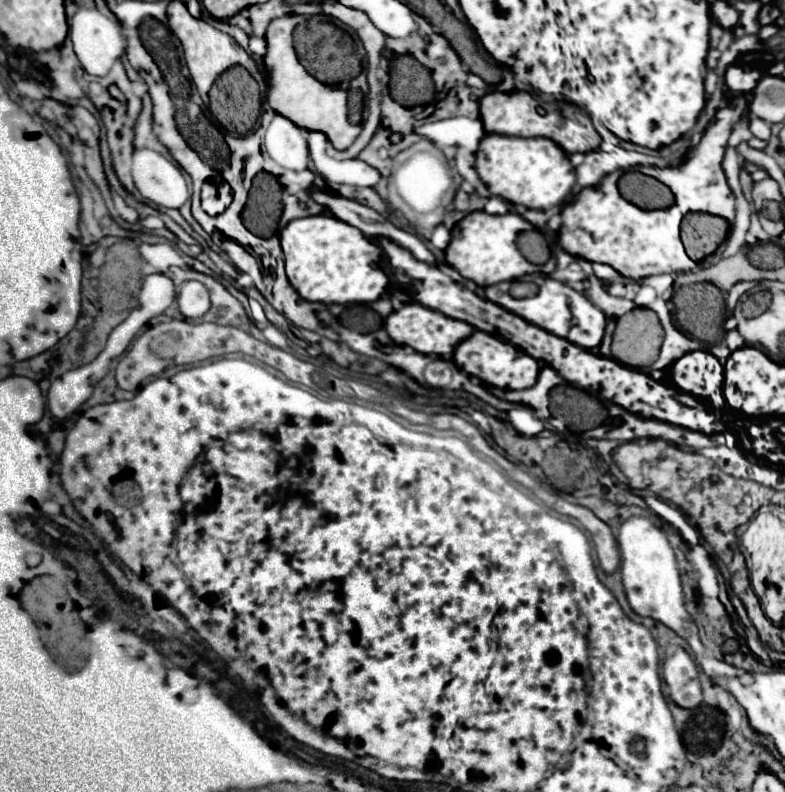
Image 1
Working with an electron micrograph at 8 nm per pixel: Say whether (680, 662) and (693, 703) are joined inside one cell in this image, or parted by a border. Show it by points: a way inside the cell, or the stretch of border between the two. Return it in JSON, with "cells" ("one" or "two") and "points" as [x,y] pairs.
{"cells":"one","points":[[676,695]]}

